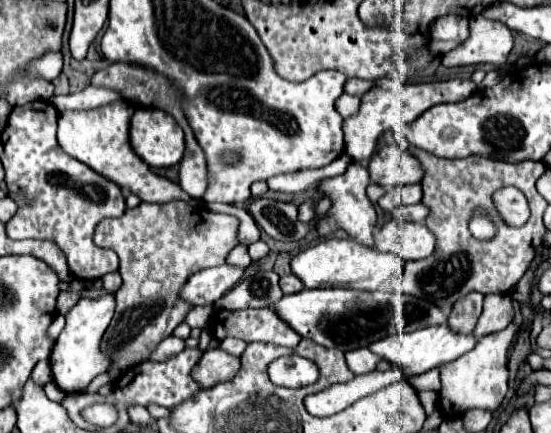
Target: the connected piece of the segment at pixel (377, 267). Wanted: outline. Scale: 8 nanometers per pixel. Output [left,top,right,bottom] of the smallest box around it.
[291,239,403,291]

